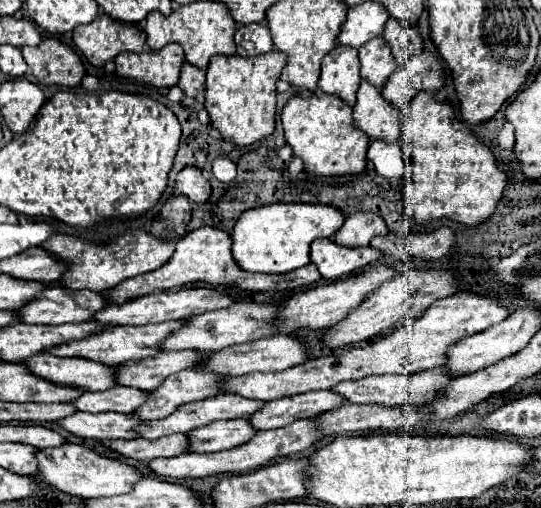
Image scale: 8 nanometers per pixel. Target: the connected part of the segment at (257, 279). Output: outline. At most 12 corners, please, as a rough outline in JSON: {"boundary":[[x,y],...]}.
{"boundary":[[201,226],[171,260],[107,290],[123,304],[193,282],[293,290],[321,280],[307,264],[289,274],[249,274],[231,234]]}

